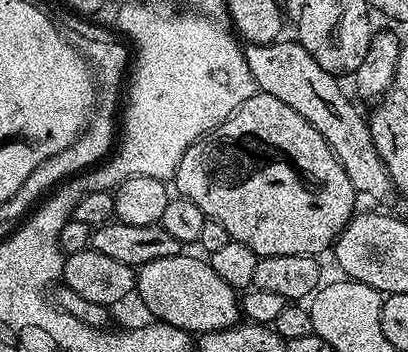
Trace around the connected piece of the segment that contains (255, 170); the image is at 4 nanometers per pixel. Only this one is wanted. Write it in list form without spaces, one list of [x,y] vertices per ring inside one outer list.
[[[255,92],[223,124],[191,144],[179,160],[175,175],[176,193],[191,200],[205,214],[227,228],[230,239],[247,244],[258,256],[321,256],[328,251],[353,217],[355,191],[343,164],[331,152],[327,140],[283,100]]]

